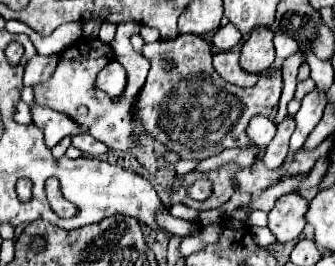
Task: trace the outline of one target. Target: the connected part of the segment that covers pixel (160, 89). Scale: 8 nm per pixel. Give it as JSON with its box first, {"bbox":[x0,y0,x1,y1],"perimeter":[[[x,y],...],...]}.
{"bbox":[137,34,281,160],"perimeter":[[[193,34],[175,40],[143,44],[141,54],[151,60],[147,82],[137,98],[137,120],[145,130],[183,160],[205,160],[225,148],[253,144],[245,128],[253,114],[271,114],[281,96],[281,70],[273,68],[251,88],[237,88],[217,76],[211,64],[211,44]]]}

